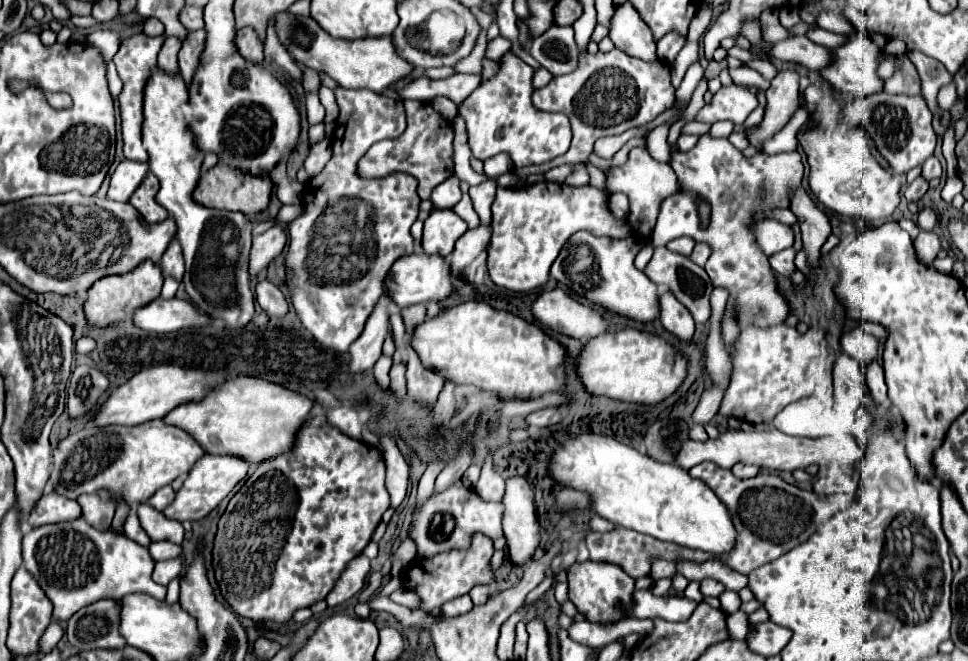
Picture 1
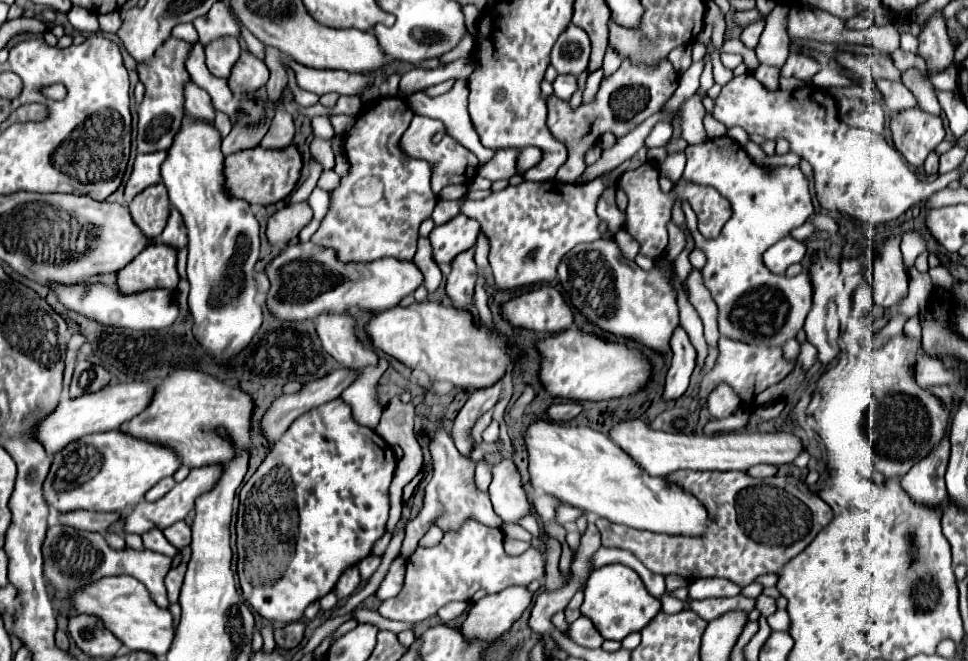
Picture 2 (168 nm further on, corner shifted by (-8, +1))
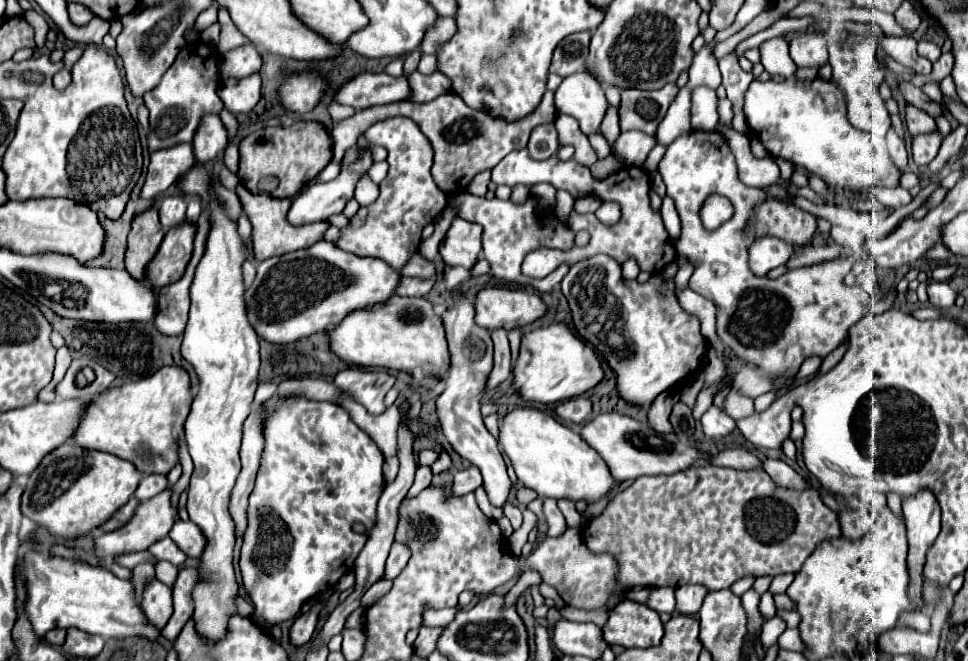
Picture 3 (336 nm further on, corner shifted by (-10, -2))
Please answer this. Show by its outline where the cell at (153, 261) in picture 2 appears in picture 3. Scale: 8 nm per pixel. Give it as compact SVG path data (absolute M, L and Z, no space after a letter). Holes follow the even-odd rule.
M188 220L166 232L158 256L146 268L146 280L154 288L162 288L180 280L180 276L188 266L188 260L192 258L194 236L196 226L190 224Z

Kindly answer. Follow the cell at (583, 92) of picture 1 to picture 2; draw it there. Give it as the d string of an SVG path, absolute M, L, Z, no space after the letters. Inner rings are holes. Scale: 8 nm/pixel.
M626 57L616 73L602 79L600 89L590 103L582 103L580 107L572 109L570 101L558 99L554 93L550 97L546 97L550 131L568 149L568 159L558 169L558 181L574 183L580 177L580 173L586 169L586 159L584 159L586 151L604 133L610 131L610 133L616 133L616 137L626 135L628 131L638 127L642 121L652 117L654 113L658 113L660 107L672 97L672 93L676 89L678 89L678 73L674 71L674 67L668 59L658 61L656 65L634 65Z

